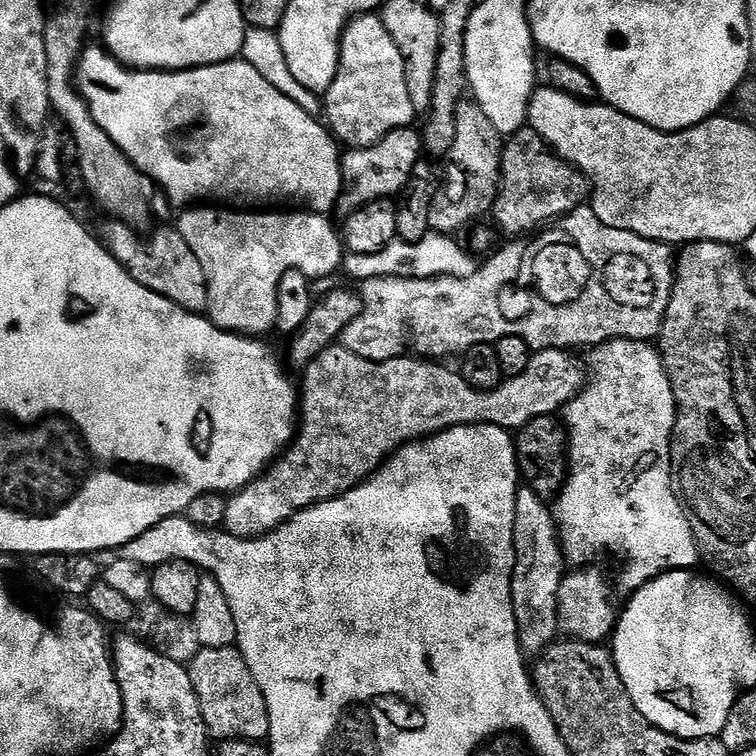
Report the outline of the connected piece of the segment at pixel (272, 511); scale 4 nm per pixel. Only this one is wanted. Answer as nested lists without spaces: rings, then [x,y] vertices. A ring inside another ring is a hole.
[[[331,346],[318,354],[302,372],[302,419],[294,439],[256,479],[227,501],[223,531],[239,540],[264,536],[302,510],[346,494],[367,480],[393,452],[412,440],[422,440],[446,428],[467,424],[493,424],[519,430],[534,418],[559,413],[586,383],[585,365],[581,361],[579,364],[571,351],[562,348],[533,351],[530,366],[526,366],[522,374],[501,380],[494,390],[470,386],[460,377],[459,371],[452,369],[451,372],[440,365],[443,363],[407,355],[401,354],[391,360],[367,360],[343,346]]]

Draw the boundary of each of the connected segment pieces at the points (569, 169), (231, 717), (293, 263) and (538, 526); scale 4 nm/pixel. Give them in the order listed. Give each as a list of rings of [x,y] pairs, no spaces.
[[[525,126],[505,139],[504,153],[500,155],[500,189],[491,215],[496,216],[495,227],[508,238],[524,238],[585,207],[592,189],[579,168],[556,155],[538,133]]]
[[[200,648],[192,664],[187,665],[190,682],[200,703],[200,713],[208,735],[213,741],[251,740],[264,742],[270,730],[270,714],[266,710],[266,698],[250,674],[250,666],[242,658],[240,649]]]
[[[192,206],[180,216],[180,224],[178,230],[182,234],[182,238],[186,238],[186,246],[190,246],[190,250],[194,252],[194,258],[198,258],[198,262],[202,264],[202,274],[206,274],[206,282],[208,283],[208,307],[206,315],[217,328],[225,332],[235,332],[251,336],[253,338],[263,337],[263,332],[268,332],[271,328],[275,329],[278,324],[276,315],[276,291],[280,289],[280,280],[287,272],[293,270],[309,270],[308,268],[336,268],[339,269],[344,263],[346,249],[341,233],[327,220],[327,215],[321,214],[316,210],[229,210],[224,206],[216,206],[220,208],[204,208],[208,206]]]
[[[527,486],[521,487],[516,493],[514,550],[516,561],[512,575],[512,601],[518,642],[525,657],[535,658],[554,643],[560,632],[558,586],[562,586],[566,575],[566,561],[553,509]]]

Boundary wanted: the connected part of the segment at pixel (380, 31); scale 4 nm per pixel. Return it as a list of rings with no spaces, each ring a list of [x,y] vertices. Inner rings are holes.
[[[376,14],[351,20],[340,38],[340,61],[334,82],[322,96],[322,112],[328,115],[327,127],[341,145],[370,148],[379,137],[395,128],[407,128],[411,116],[417,115],[406,91],[406,70],[394,38]],[[344,143],[344,144],[343,144]]]

